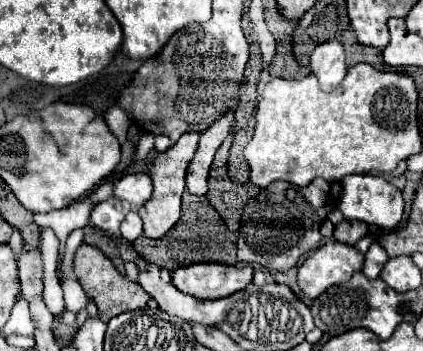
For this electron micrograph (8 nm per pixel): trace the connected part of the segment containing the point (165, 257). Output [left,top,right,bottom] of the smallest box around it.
[134,192,236,270]

